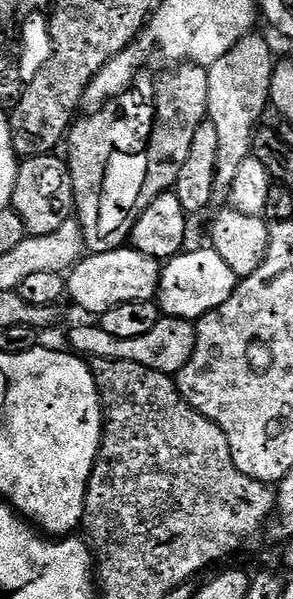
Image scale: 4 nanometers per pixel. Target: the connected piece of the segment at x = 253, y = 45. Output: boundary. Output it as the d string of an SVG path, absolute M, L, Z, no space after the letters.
M253 32L247 34L241 42L236 44L234 48L230 48L230 52L226 52L226 56L222 56L222 60L218 60L214 65L207 67L209 74L209 104L207 117L214 124L214 128L218 128L218 164L216 165L216 189L220 192L231 191L232 185L235 182L235 176L238 174L238 168L241 167L242 162L247 158L253 157L252 142L255 140L255 134L258 127L261 125L260 117L267 112L268 106L270 110L270 103L274 98L274 91L272 89L272 77L274 76L274 68L276 67L277 59L272 58L272 46L266 39L260 35L260 32Z

